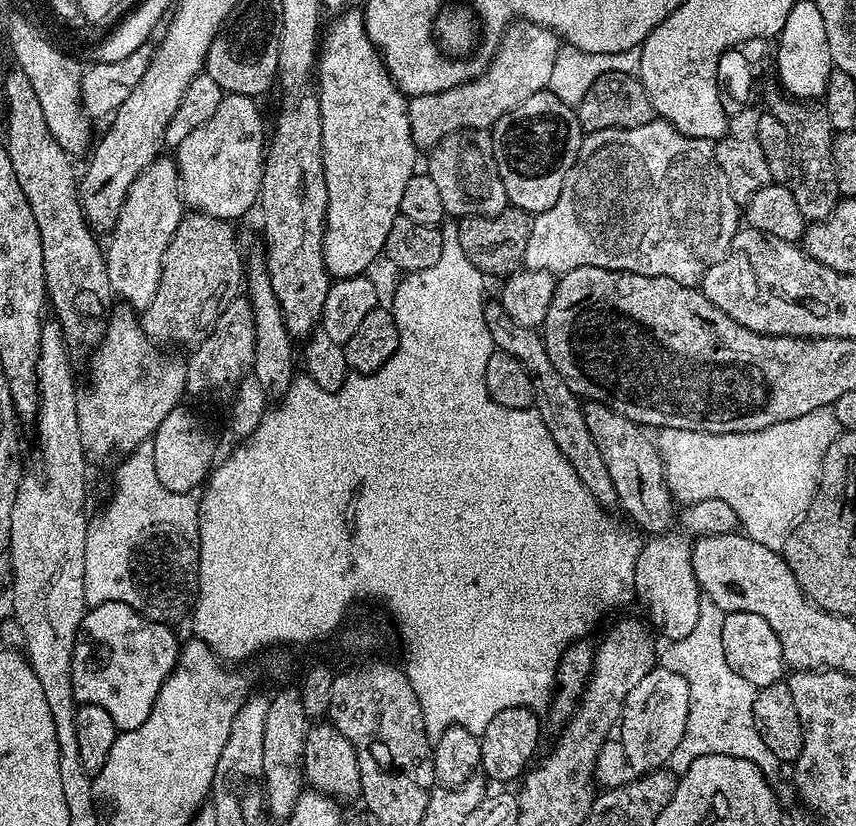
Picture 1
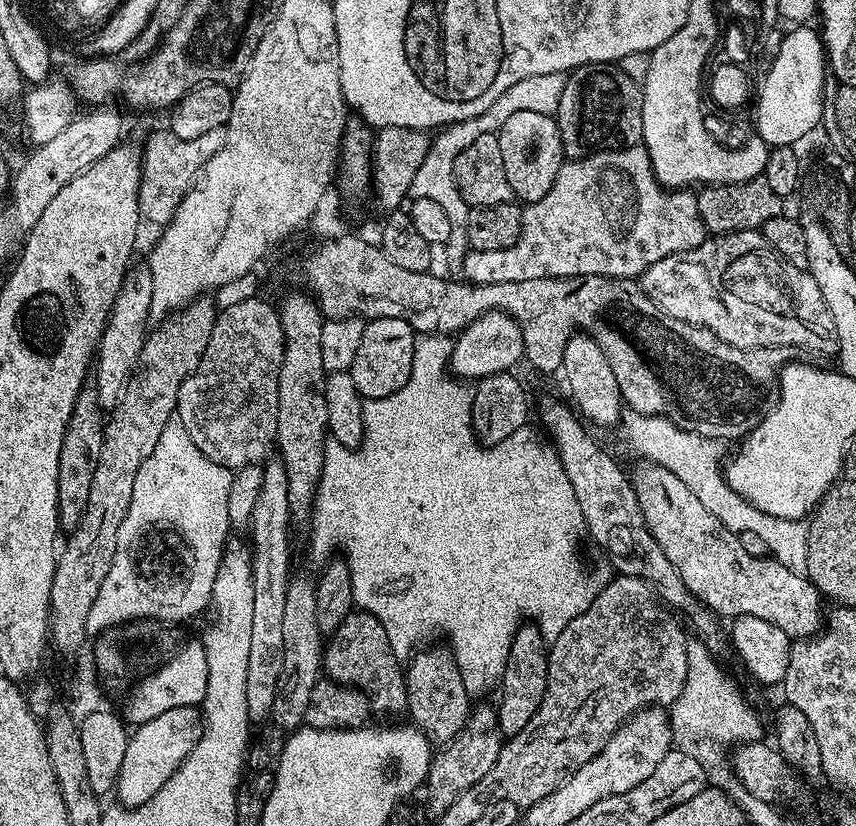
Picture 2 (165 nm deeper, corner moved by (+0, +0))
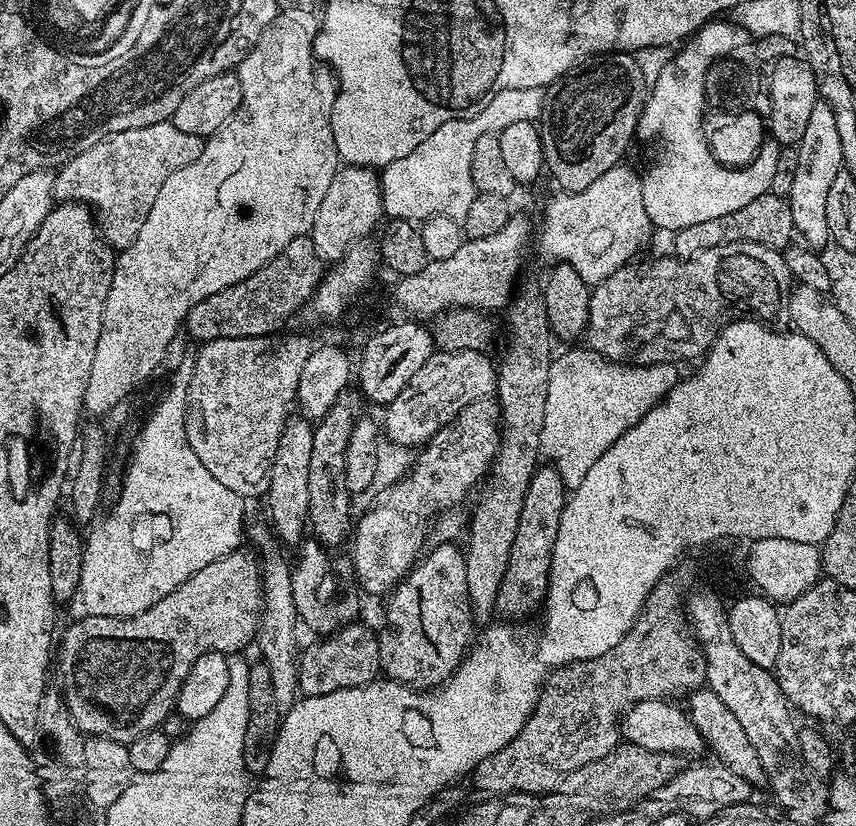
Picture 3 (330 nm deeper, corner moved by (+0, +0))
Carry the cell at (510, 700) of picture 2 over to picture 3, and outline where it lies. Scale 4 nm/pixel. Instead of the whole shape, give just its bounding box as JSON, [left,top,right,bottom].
[496,466,566,618]

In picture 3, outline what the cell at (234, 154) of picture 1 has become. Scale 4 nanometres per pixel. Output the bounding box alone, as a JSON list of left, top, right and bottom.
[55,122,205,250]

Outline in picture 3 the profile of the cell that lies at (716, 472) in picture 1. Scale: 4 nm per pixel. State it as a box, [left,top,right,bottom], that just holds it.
[542,346,681,490]

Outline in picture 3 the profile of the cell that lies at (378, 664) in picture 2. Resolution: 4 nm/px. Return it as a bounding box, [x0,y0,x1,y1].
[291,538,362,638]

